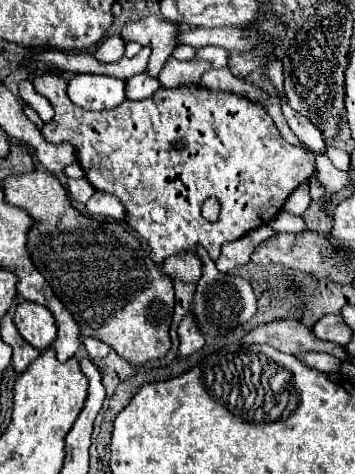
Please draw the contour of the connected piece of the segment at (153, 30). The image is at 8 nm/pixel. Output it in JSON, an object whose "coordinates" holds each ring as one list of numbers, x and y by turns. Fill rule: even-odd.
{"coordinates":[[145,17,137,23,129,23,121,37,125,41,137,41,143,47,151,47,155,51,155,73,149,73,153,79,157,79,159,71,169,61,173,49,179,45,179,23,171,23,161,17]]}

